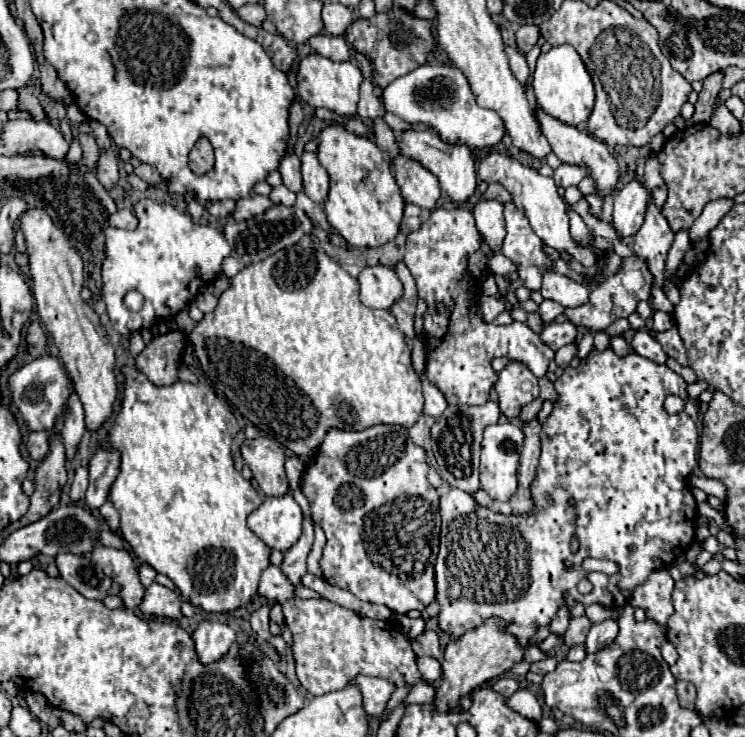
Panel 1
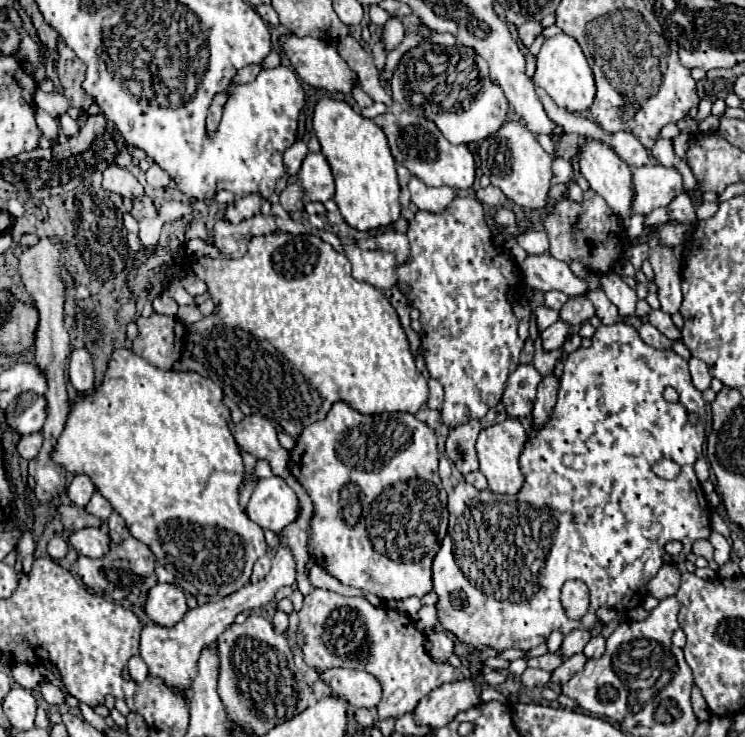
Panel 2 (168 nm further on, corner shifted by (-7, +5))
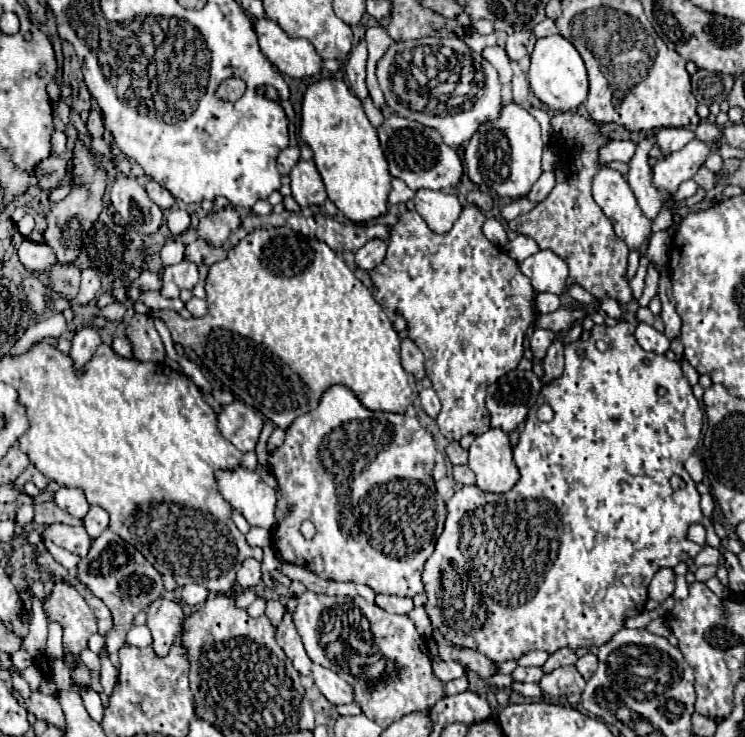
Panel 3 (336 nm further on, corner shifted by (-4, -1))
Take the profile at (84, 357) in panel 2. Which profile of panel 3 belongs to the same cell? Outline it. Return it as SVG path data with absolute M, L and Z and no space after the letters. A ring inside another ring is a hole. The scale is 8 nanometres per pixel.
M82 328L74 340L72 340L72 350L70 350L70 356L74 360L74 366L76 368L82 368L96 352L96 348L100 346L100 334L96 328Z

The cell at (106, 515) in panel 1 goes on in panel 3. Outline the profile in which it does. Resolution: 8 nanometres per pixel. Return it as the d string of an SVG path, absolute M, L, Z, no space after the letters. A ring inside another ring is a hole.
M104 530L96 540L92 540L90 552L78 562L78 578L110 608L114 616L114 628L106 634L104 640L110 652L110 660L118 668L118 648L126 642L126 632L132 628L134 616L140 610L146 610L164 592L162 576L142 554L138 554L132 544L124 542L112 530Z

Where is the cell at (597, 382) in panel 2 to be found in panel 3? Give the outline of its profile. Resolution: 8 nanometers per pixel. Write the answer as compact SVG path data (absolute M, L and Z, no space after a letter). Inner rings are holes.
M618 322L612 328L606 324L594 326L588 340L570 342L566 346L566 366L564 366L562 376L542 386L540 398L530 408L526 426L518 438L518 444L514 446L514 464L520 473L520 480L516 482L516 486L506 494L482 492L478 486L460 486L454 492L454 496L446 502L448 516L446 516L444 532L440 534L440 538L436 542L436 550L426 560L424 570L422 570L422 582L424 582L426 594L428 594L428 602L424 608L430 616L432 626L438 628L440 634L448 642L462 646L462 648L478 650L478 652L486 654L486 658L490 658L492 662L516 660L522 654L532 652L532 650L546 650L548 654L554 654L560 648L578 650L580 646L590 648L590 646L602 646L604 642L608 642L624 626L626 618L632 618L632 616L644 612L644 604L648 600L648 586L658 568L676 566L678 562L682 562L686 558L696 558L696 554L704 548L704 546L688 540L690 524L702 524L706 528L706 546L720 548L720 538L716 536L712 522L704 524L704 516L700 510L700 494L694 488L690 474L684 470L684 462L694 452L694 448L700 440L700 430L702 430L700 426L702 426L702 410L700 410L698 400L692 394L688 380L682 374L680 364L674 360L668 360L666 356L642 350L634 338L632 324ZM598 340L604 340L608 344L608 348L604 352L600 352L596 348ZM576 348L584 348L586 358L578 358ZM660 386L666 388L664 396L658 394ZM542 404L550 404L554 410L554 418L550 422L540 422L536 418L536 410ZM574 430L576 430L576 434L572 434ZM578 434L582 436L580 438L582 442L578 442L578 438L570 438L570 436L578 436ZM570 440L574 440L574 442L570 442ZM672 474L678 474L684 478L684 482L686 482L684 490L674 490L670 486L668 480ZM494 568L496 568L496 574L494 574ZM474 574L478 574L478 576L474 576Z

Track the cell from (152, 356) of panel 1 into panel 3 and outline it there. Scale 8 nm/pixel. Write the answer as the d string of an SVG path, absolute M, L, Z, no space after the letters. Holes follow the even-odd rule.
M134 314L130 324L126 326L126 336L132 342L136 360L152 360L162 362L166 356L160 334L154 328L154 320L148 314Z

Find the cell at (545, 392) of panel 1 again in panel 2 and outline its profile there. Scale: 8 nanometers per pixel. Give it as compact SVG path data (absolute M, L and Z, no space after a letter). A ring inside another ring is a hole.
M535 340L535 368L541 372L541 376L547 376L547 372L553 372L557 358L561 356L561 350L553 350L553 352L545 352L541 346L541 340Z

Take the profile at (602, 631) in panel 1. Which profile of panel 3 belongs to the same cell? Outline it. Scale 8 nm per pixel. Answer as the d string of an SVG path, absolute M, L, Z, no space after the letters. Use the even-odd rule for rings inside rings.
M592 652L584 654L584 656L578 658L578 662L576 662L576 668L578 668L578 672L582 674L584 680L588 680L588 678L594 674L596 666L598 666L598 658L596 658Z

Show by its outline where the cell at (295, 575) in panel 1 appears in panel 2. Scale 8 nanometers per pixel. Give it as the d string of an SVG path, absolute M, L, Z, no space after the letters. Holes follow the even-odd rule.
M281 544L277 548L277 554L273 558L273 568L267 574L265 580L255 582L255 584L247 584L243 586L239 592L219 598L219 600L211 600L207 604L201 604L193 610L189 610L183 620L171 628L163 628L159 624L151 624L147 622L143 632L141 632L141 658L149 668L149 674L159 676L165 680L167 686L171 686L173 690L189 690L191 682L195 678L197 672L197 658L201 654L203 648L207 648L211 642L215 642L235 620L237 614L249 614L261 606L265 606L269 600L273 600L275 592L281 586L293 586L297 582L297 564L293 558L293 552L289 550L289 546Z

